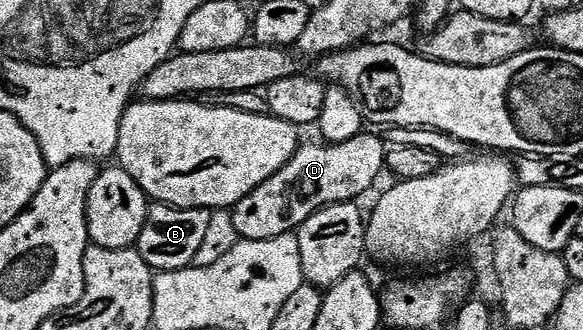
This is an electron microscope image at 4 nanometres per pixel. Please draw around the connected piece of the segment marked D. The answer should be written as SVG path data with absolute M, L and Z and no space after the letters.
M363 131L357 137L348 139L339 145L329 143L317 143L318 145L299 144L298 150L292 155L292 159L276 175L269 177L260 187L256 187L240 203L233 206L234 229L237 236L243 241L259 241L260 239L276 239L276 235L293 233L301 229L302 225L312 216L330 205L354 203L362 197L378 181L378 176L383 176L386 168L386 155L388 145L381 136L378 137L369 131Z

